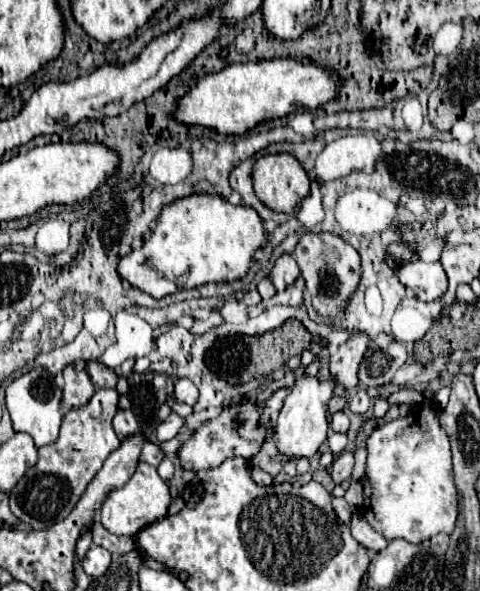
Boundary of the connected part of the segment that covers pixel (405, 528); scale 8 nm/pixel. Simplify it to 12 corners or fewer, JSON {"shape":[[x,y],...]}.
{"shape":[[436,405],[374,429],[376,531],[422,543],[458,517]]}

